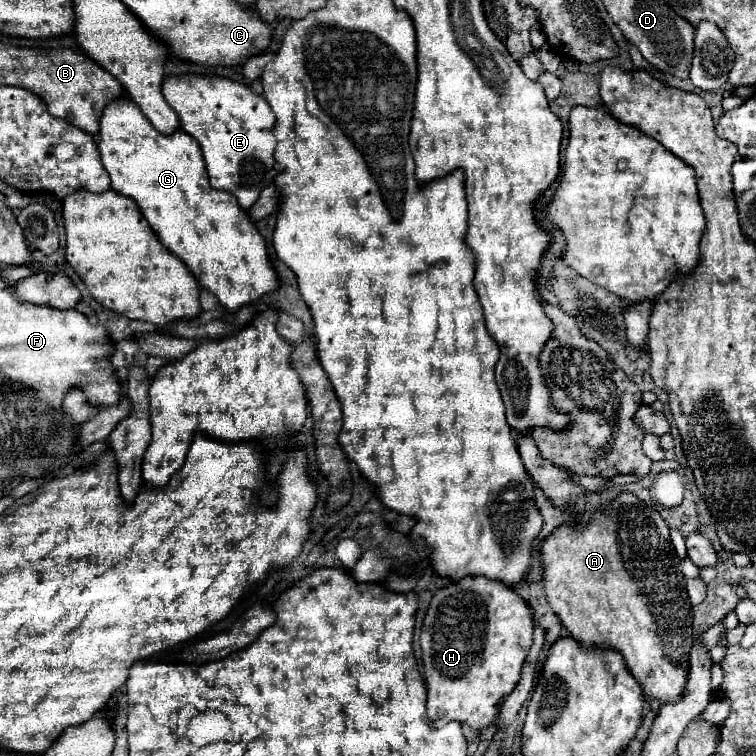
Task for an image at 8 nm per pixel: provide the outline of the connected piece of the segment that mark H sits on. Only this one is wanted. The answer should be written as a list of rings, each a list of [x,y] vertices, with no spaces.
[[[466,577],[436,591],[420,633],[432,725],[462,721],[472,731],[496,725],[504,697],[520,681],[520,669],[532,645],[532,627],[530,605],[500,581]]]

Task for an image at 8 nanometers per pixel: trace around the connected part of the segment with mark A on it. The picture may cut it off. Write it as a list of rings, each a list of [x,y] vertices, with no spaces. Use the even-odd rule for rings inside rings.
[[[622,493],[596,513],[588,527],[582,525],[562,525],[550,539],[540,545],[540,555],[544,563],[544,585],[546,599],[552,611],[558,615],[564,629],[584,647],[614,649],[622,653],[628,671],[640,683],[644,699],[658,701],[660,705],[678,703],[684,695],[688,679],[688,655],[696,635],[702,635],[712,627],[720,615],[732,611],[738,605],[736,587],[740,585],[740,569],[732,563],[732,553],[718,551],[718,575],[708,585],[708,595],[704,603],[692,607],[684,575],[680,571],[680,557],[670,541],[670,529],[660,513],[648,507],[644,501],[630,493]]]

